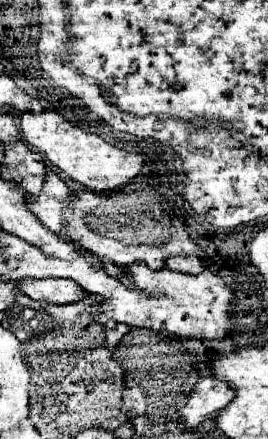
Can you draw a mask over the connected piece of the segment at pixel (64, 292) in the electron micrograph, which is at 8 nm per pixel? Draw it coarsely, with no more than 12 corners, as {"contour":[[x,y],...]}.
{"contour":[[66,278],[22,280],[20,290],[40,302],[72,304],[88,298]]}

